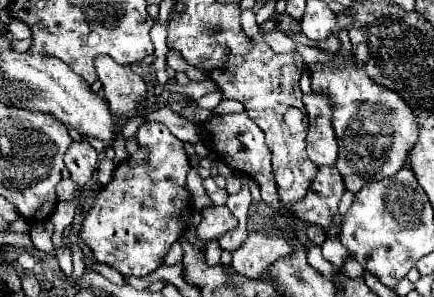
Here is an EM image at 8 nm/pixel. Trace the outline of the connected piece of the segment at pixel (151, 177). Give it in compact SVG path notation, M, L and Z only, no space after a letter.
M143 123L135 137L139 141L139 149L117 165L113 179L97 193L93 209L83 219L81 239L89 245L97 261L115 267L121 275L147 277L159 265L163 265L163 259L171 245L179 241L179 237L183 237L183 231L187 229L189 217L195 207L191 203L191 195L185 181L191 163L183 143L163 123Z

